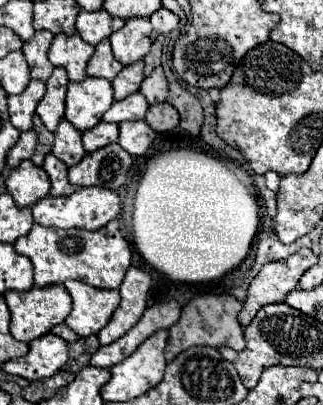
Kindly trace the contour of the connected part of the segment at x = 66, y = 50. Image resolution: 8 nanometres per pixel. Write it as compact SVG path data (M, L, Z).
M59 32L49 48L49 60L53 66L63 66L67 70L69 80L81 82L87 76L85 66L93 52L95 46L87 44L79 34L67 36L65 32Z

